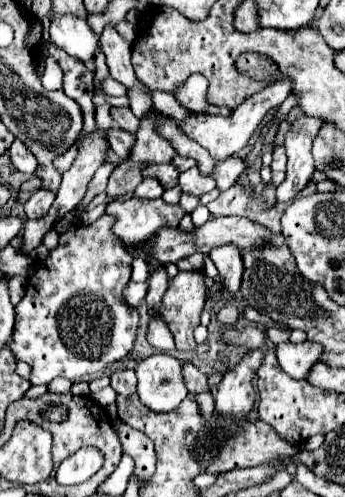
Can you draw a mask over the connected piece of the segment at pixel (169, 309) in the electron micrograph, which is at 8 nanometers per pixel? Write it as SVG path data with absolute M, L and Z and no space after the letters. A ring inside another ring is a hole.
M179 272L163 296L161 318L175 336L177 350L195 350L193 330L199 324L199 314L205 304L205 282L201 272ZM193 340L193 344L191 344Z

